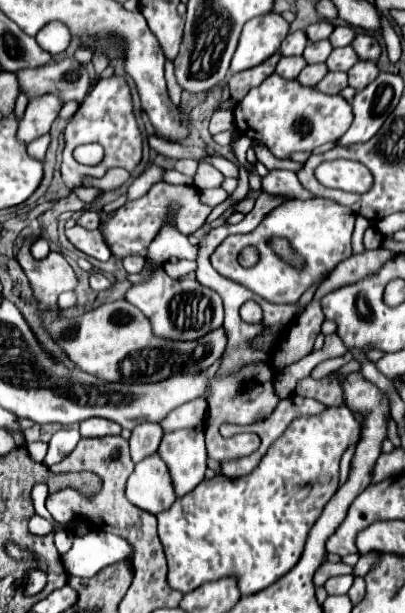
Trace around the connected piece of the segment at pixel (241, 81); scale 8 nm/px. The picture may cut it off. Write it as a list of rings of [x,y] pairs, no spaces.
[[[276,52],[274,56],[270,56],[266,62],[250,68],[250,70],[244,70],[240,74],[232,74],[232,78],[228,80],[228,88],[230,88],[230,94],[234,98],[234,102],[240,102],[250,88],[256,88],[258,84],[262,84],[270,74],[274,74],[274,68],[280,60],[280,52]]]

